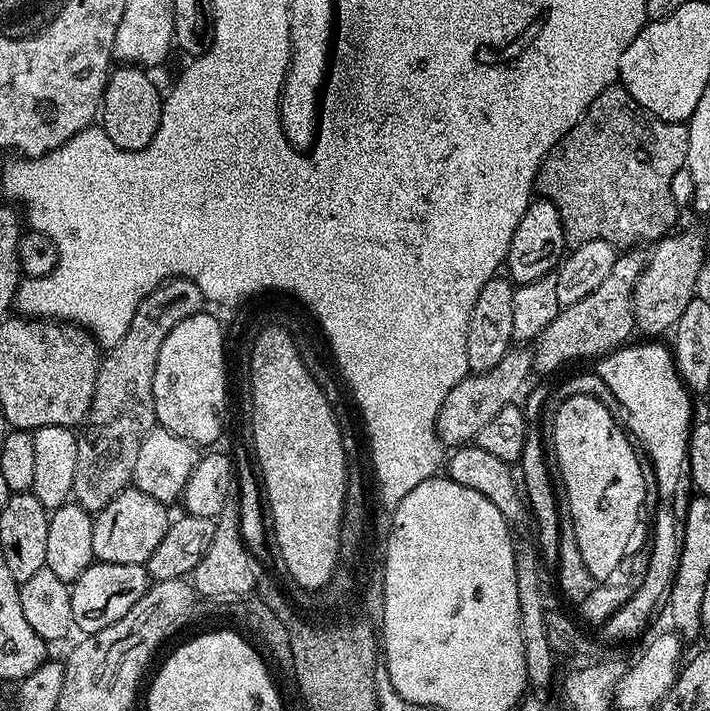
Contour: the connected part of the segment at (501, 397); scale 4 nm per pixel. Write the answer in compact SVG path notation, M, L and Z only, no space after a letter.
M516 346L509 350L498 362L498 366L481 373L471 373L458 382L454 389L446 394L445 401L438 412L436 419L436 436L446 448L464 447L471 443L480 430L498 414L507 404L517 399L516 395L525 391L524 383L528 375L534 372L534 356L524 346Z

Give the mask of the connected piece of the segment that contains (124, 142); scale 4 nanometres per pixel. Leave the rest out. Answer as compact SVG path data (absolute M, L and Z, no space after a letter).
M116 66L109 71L98 120L104 133L122 150L142 150L154 138L162 118L162 92L140 66Z

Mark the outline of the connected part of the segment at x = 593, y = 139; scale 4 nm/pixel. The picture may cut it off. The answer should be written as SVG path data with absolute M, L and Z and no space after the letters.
M613 86L602 90L602 94L598 94L598 98L594 98L594 102L590 102L590 106L582 114L582 118L578 118L578 122L568 131L555 146L548 151L548 157L540 164L540 169L536 175L535 191L539 193L543 199L554 202L554 206L560 215L562 222L562 230L564 231L565 245L575 246L585 244L591 240L605 240L611 244L615 244L617 249L632 250L637 246L644 246L649 242L655 242L671 233L677 227L676 212L678 206L674 202L674 198L670 194L670 178L674 178L674 174L678 174L680 168L685 167L688 163L688 125L687 123L675 124L674 122L666 122L662 118L658 118L654 114L647 112L642 106L638 106L638 102L634 102L634 98L630 98L630 94L623 86Z

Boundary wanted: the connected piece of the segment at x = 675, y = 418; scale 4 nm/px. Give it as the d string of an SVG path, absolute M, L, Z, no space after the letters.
M648 342L652 344L632 344L621 346L614 352L608 352L595 361L594 372L598 378L610 388L614 397L626 406L630 414L627 427L634 437L635 443L644 450L653 463L654 478L660 476L657 482L657 500L654 512L660 516L660 536L651 533L650 544L652 553L648 556L648 569L644 572L644 581L633 590L628 596L628 601L621 608L616 608L604 620L604 625L600 628L600 640L604 644L624 644L627 640L632 640L635 636L640 636L644 632L644 627L648 624L648 619L652 616L652 611L656 607L661 607L662 601L667 597L668 589L672 587L672 580L676 576L676 567L680 557L680 547L676 544L676 528L672 528L672 488L676 488L676 476L680 476L680 460L688 455L688 433L694 423L692 417L692 404L690 393L680 379L680 373L676 370L676 362L667 343Z

